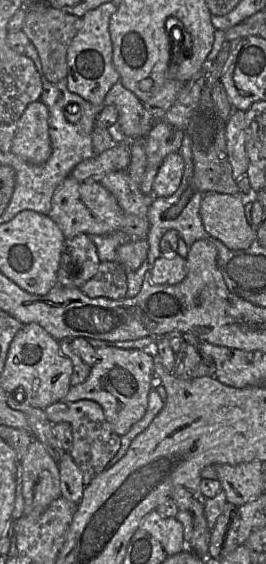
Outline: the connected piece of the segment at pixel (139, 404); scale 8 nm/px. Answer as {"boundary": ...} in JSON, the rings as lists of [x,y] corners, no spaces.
{"boundary":[[[101,347],[96,349],[97,361],[91,367],[87,379],[76,386],[71,386],[64,402],[91,400],[98,403],[112,428],[120,437],[144,416],[148,395],[154,388],[154,353],[150,350],[120,349]]]}

